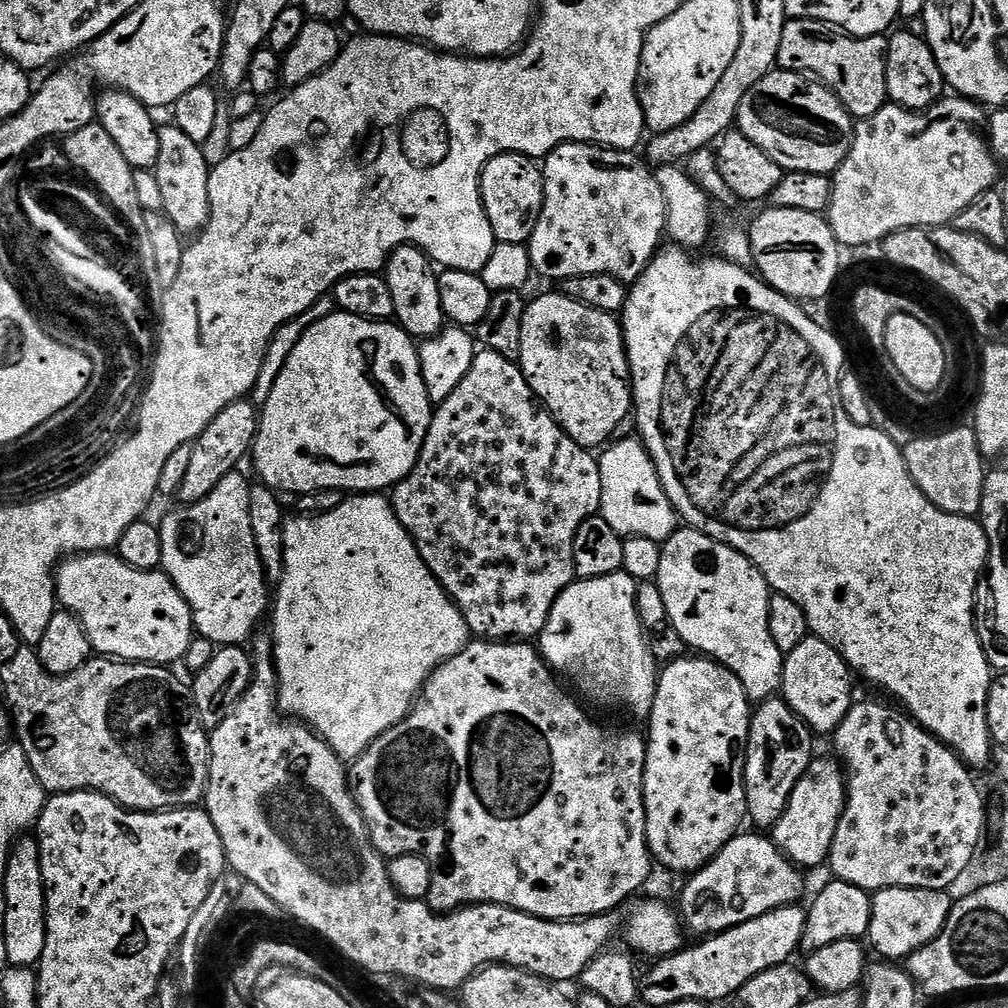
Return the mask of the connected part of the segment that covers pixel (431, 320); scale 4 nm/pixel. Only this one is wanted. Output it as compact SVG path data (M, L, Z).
M404 244L394 249L388 258L386 279L390 294L394 294L395 323L413 338L437 336L446 324L442 310L442 294L438 294L440 278L423 248L417 248L415 244Z

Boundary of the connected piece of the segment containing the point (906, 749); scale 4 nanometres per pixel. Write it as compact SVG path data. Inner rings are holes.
M853 703L844 721L836 727L834 739L836 739L837 750L841 752L839 755L842 757L843 767L846 769L848 801L844 803L844 813L838 822L838 830L834 830L834 842L830 846L826 864L827 867L832 867L831 875L835 879L850 882L850 886L858 886L869 894L881 892L884 888L921 888L942 892L949 888L954 878L958 877L958 874L961 874L962 870L969 865L970 860L978 855L976 847L984 836L984 796L980 793L980 788L972 777L975 775L968 765L948 745L940 743L936 737L931 736L911 716L895 707L892 708L887 708L884 704Z

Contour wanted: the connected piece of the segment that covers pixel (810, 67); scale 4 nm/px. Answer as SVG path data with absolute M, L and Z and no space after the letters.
M789 19L782 30L782 42L778 45L777 65L786 72L799 72L815 78L821 84L827 84L844 109L857 121L878 114L885 104L889 103L888 87L886 86L886 58L888 57L888 41L883 35L879 36L849 36L831 24L823 24L817 20Z

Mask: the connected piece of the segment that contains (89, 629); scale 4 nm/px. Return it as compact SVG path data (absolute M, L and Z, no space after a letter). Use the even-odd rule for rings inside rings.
M111 551L86 552L69 556L56 569L56 599L61 609L80 619L80 625L92 643L93 653L141 664L172 666L183 661L194 639L192 607L163 571L143 572L132 568Z

